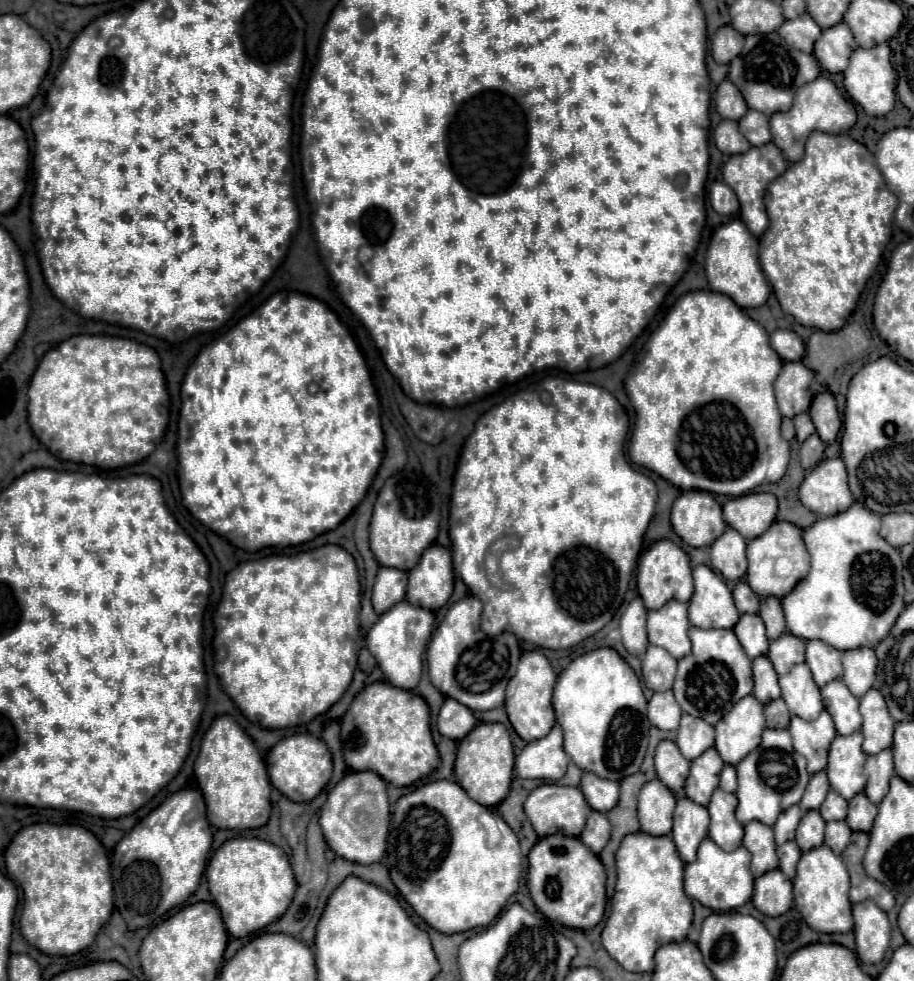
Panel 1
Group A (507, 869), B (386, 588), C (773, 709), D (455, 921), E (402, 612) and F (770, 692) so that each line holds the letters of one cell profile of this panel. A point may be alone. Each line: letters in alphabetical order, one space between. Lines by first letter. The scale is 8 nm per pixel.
A D
B
C
E
F

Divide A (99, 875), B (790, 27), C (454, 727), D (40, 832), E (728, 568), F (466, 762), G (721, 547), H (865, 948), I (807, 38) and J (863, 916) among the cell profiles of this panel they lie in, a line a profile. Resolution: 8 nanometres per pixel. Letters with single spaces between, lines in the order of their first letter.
A D
B I
C
E G
F
H J

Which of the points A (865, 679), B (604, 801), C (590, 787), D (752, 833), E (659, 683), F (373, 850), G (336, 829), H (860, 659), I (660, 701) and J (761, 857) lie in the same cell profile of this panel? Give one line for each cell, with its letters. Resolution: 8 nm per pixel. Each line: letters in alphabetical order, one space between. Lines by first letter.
A H
B C
D J
E
F G
I

